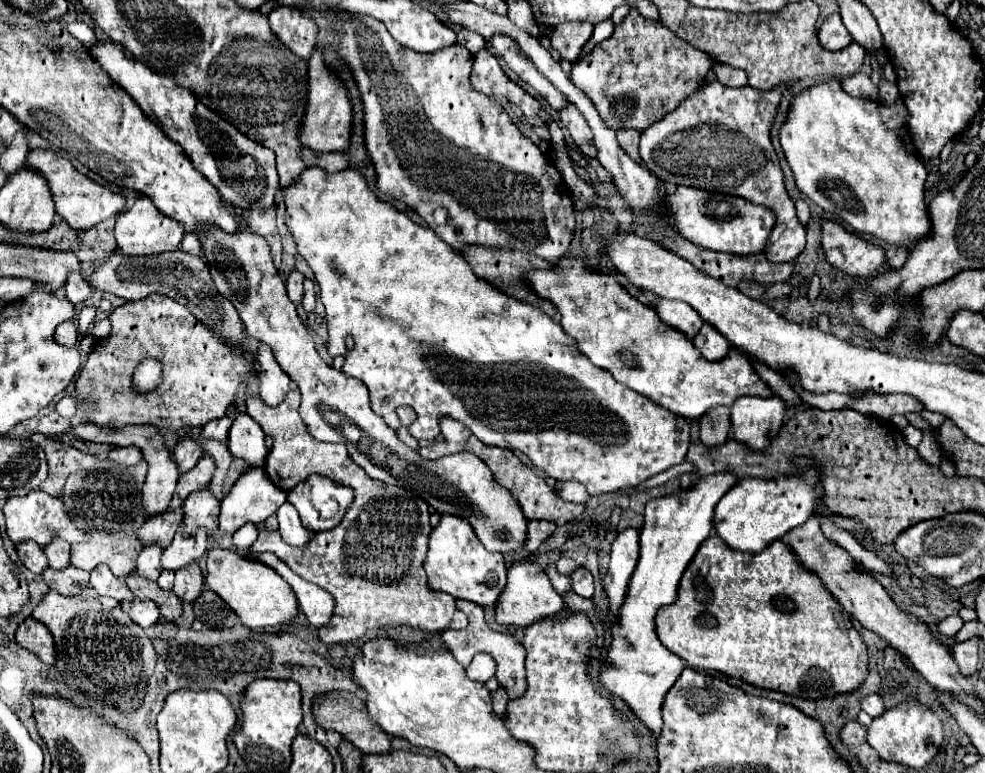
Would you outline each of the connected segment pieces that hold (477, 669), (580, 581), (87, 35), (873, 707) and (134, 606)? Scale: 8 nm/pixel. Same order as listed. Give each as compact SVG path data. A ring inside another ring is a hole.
M475 654L473 662L465 668L465 672L471 680L487 682L491 676L495 676L495 668L497 668L497 664L489 654Z
M579 566L571 572L571 584L573 584L573 590L581 596L581 598L587 598L591 600L593 598L593 576L587 568Z
M71 22L71 24L67 24L67 32L69 34L73 34L79 42L83 42L85 46L89 46L89 44L95 44L97 42L97 38L95 38L95 34L93 34L93 30L85 24L85 22Z
M877 694L865 696L865 698L861 700L861 708L863 708L871 718L877 718L877 716L881 716L881 714L885 712L883 700L881 700L881 696L877 696Z
M133 600L129 604L121 604L121 608L141 628L149 628L149 626L157 624L157 620L159 620L157 606L153 602L149 602L149 600Z

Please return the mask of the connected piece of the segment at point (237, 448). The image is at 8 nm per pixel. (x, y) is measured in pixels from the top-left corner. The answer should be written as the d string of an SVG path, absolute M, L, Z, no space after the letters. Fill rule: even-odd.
M237 412L233 416L227 446L233 456L243 458L247 464L265 464L267 448L263 428L245 412Z

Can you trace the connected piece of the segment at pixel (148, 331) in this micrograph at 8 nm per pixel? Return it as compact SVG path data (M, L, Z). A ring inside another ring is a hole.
M153 294L147 296L145 300L127 302L115 308L109 314L109 320L111 320L109 336L95 342L83 370L75 380L75 392L79 400L95 404L89 420L99 428L117 430L127 424L149 424L155 426L157 430L173 430L173 432L201 428L207 422L221 418L227 412L227 408L233 404L233 396L239 388L239 382L245 382L245 376L249 376L251 372L253 364L249 360L237 358L233 352L225 350L221 340L217 340L217 336L213 336L209 328L197 322L185 306L181 306L169 296ZM145 356L157 358L161 362L163 376L153 392L149 390L141 394L133 384L133 374L139 362L145 360Z

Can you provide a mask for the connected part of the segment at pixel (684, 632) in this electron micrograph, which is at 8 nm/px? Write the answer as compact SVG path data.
M709 536L685 570L675 604L657 612L657 634L687 666L717 670L757 688L807 700L857 692L869 672L869 650L851 616L829 596L829 590L817 576L809 576L809 572L801 572L793 564L793 554L779 540L761 556L737 556L737 552L721 548L721 540Z

